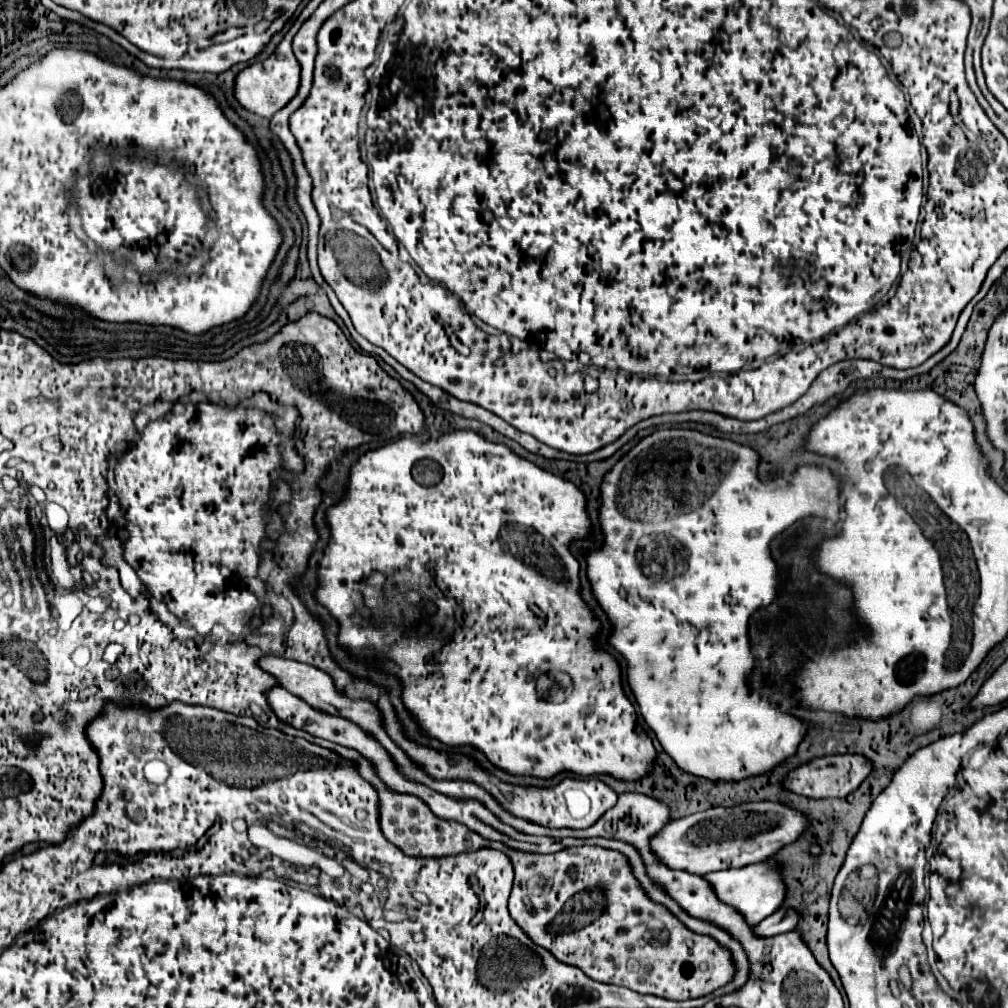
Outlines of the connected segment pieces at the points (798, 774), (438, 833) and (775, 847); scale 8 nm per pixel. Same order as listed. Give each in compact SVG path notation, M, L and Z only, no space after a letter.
M824 756L818 760L812 760L808 764L798 766L796 770L792 770L786 776L786 788L808 796L808 798L844 798L848 796L848 792L856 790L858 784L864 782L864 778L868 778L868 772L872 772L872 764L868 764L868 760L864 760L864 756Z
M378 792L380 794L380 828L384 836L408 856L448 856L470 852L488 846L488 840L470 830L468 826L454 820L440 820L432 816L432 810L418 796L400 792Z
M762 800L732 808L718 806L672 820L658 836L652 838L652 850L674 870L708 874L772 858L780 848L784 848L784 844L792 844L792 840L796 840L804 828L808 828L808 820L804 820L796 808L788 808L782 802Z

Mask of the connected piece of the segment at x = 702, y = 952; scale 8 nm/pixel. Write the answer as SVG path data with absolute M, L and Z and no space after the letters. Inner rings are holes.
M504 844L500 850L510 856L516 872L514 888L508 900L510 916L524 928L528 936L534 934L532 936L534 944L550 950L558 960L578 966L592 980L626 986L640 994L654 994L668 1000L690 1000L708 996L716 988L722 988L734 980L736 966L732 960L732 952L712 936L688 930L668 908L650 900L648 894L642 890L640 882L634 878L630 862L622 852L600 846L572 846L556 854L534 854L534 852L512 850ZM598 884L604 886L608 898L606 898L606 910L596 922L572 930L570 922L566 922L566 914L562 914L564 920L560 924L554 920L572 894Z

